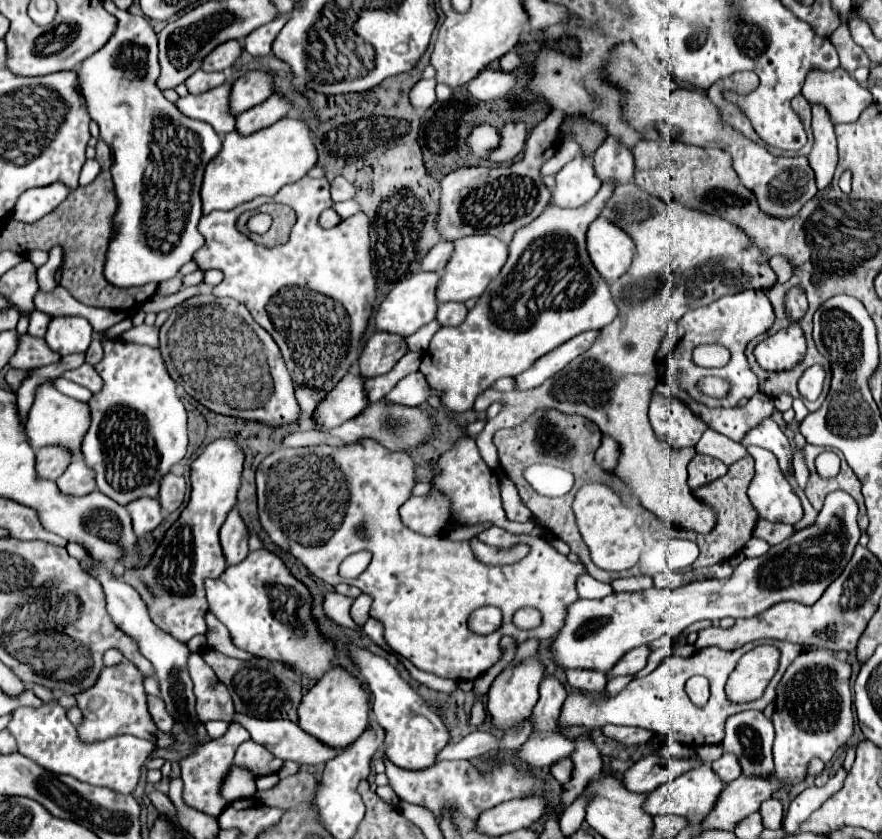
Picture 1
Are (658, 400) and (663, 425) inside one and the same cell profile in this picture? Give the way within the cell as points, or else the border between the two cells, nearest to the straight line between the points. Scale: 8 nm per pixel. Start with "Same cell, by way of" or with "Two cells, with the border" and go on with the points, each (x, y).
Same cell, by way of (655, 422)

